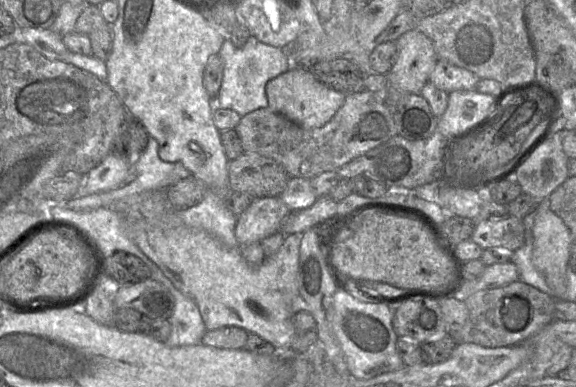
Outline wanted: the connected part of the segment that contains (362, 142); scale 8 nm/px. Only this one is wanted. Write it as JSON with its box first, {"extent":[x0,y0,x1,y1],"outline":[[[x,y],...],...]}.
{"extent":[235,89,399,179],"outline":[[[365,89],[347,93],[343,105],[334,117],[319,128],[305,129],[269,108],[261,108],[242,116],[235,130],[245,152],[275,160],[289,177],[306,179],[324,172],[336,171],[399,135],[383,94]]]}

